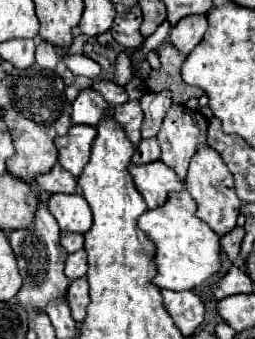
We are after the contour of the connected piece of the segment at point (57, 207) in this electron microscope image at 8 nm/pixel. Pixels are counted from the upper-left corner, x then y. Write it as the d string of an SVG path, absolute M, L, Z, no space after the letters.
M51 194L47 200L49 212L55 216L63 232L87 232L93 218L87 200L81 194Z

